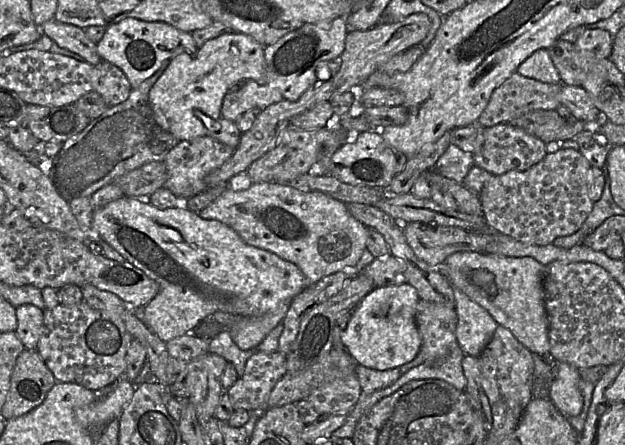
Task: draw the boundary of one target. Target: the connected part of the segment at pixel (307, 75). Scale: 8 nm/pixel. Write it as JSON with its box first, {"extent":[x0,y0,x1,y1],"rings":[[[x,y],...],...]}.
{"extent":[221,17,348,121],"rings":[[[335,17],[328,21],[304,24],[275,43],[265,46],[266,83],[261,85],[255,80],[247,80],[238,91],[229,91],[222,102],[221,116],[237,121],[251,109],[262,110],[284,100],[298,100],[317,81],[318,66],[327,65],[328,61],[333,61],[342,54],[348,30],[345,17]]]}

